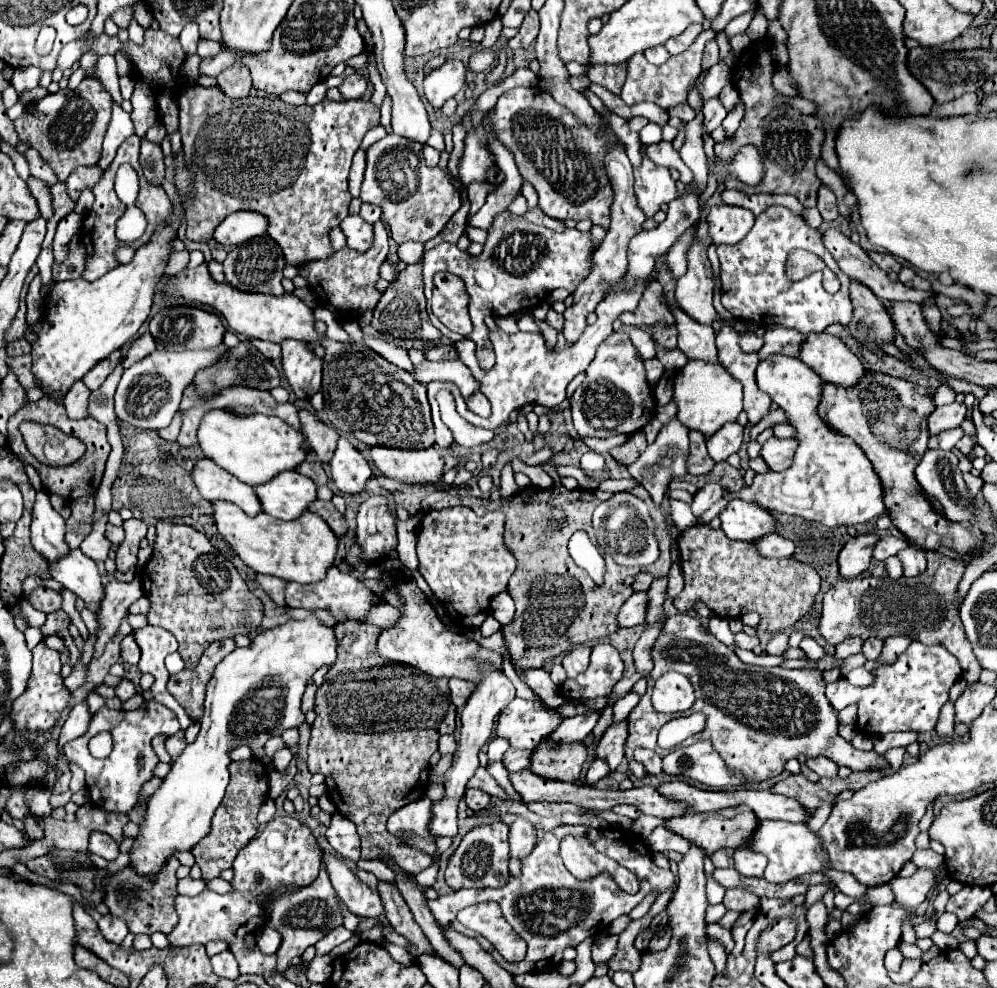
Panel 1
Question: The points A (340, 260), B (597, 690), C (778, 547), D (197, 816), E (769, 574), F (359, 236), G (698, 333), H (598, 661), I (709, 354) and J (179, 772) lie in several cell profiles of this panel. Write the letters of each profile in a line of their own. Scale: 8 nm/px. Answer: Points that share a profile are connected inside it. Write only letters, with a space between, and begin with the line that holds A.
A
B H
C
D J
E
F
G I

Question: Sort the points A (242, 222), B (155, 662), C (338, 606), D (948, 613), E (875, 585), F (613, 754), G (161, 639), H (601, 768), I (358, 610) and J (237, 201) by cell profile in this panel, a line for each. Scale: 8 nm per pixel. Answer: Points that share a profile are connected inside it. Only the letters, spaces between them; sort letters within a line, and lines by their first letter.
A
B G
C I
D E
F
H
J

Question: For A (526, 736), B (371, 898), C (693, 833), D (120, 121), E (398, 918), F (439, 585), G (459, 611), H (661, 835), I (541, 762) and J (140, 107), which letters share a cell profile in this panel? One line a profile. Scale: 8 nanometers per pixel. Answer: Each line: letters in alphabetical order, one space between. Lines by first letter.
A
B
C
D
E
F G
H
I
J

